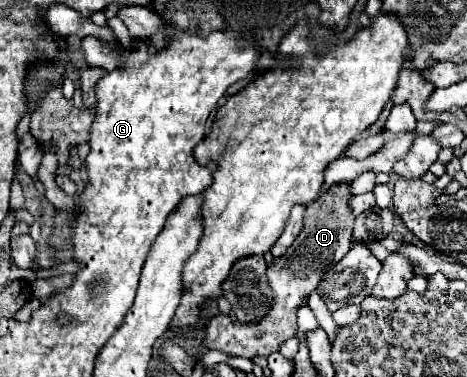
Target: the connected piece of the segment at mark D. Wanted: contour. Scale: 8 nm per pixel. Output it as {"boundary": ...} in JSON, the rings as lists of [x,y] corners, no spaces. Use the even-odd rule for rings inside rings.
{"boundary":[[[349,185],[335,187],[335,191],[321,193],[307,207],[305,225],[299,237],[295,239],[295,243],[287,249],[283,257],[273,259],[267,265],[267,279],[273,289],[271,307],[267,315],[257,323],[239,323],[239,321],[231,321],[229,315],[215,313],[205,325],[203,345],[207,349],[219,349],[229,355],[243,355],[251,359],[255,355],[271,355],[279,351],[281,343],[297,333],[297,309],[301,305],[307,305],[311,291],[317,289],[325,271],[333,267],[337,261],[341,261],[351,247],[351,231],[355,219],[347,209],[349,197],[351,197]]]}

